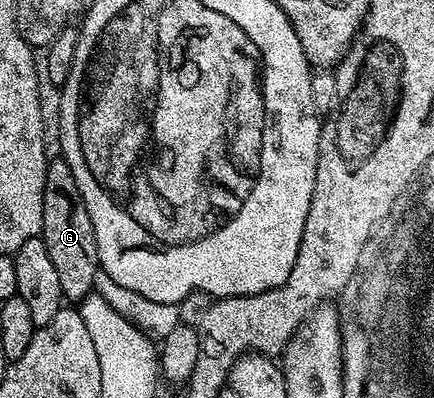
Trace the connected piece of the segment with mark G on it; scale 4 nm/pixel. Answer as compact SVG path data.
M62 156L53 157L46 168L40 234L46 244L46 252L50 252L50 260L58 271L58 281L62 284L65 299L72 304L81 303L96 289L96 276L101 273L100 257L94 240L94 224L90 224L90 212L86 212L74 172Z

